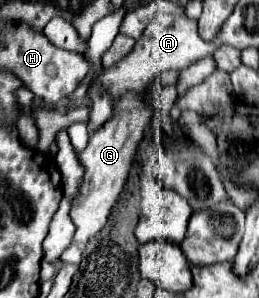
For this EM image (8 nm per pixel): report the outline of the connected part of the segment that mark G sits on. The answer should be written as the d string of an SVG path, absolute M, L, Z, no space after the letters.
M144 93L122 97L116 105L116 113L96 133L90 135L88 147L78 155L80 165L84 167L84 181L70 209L70 219L76 225L76 235L74 235L76 245L84 247L106 225L108 215L126 183L136 147L144 137L144 129L148 127L150 117L152 117L152 107L144 103Z

